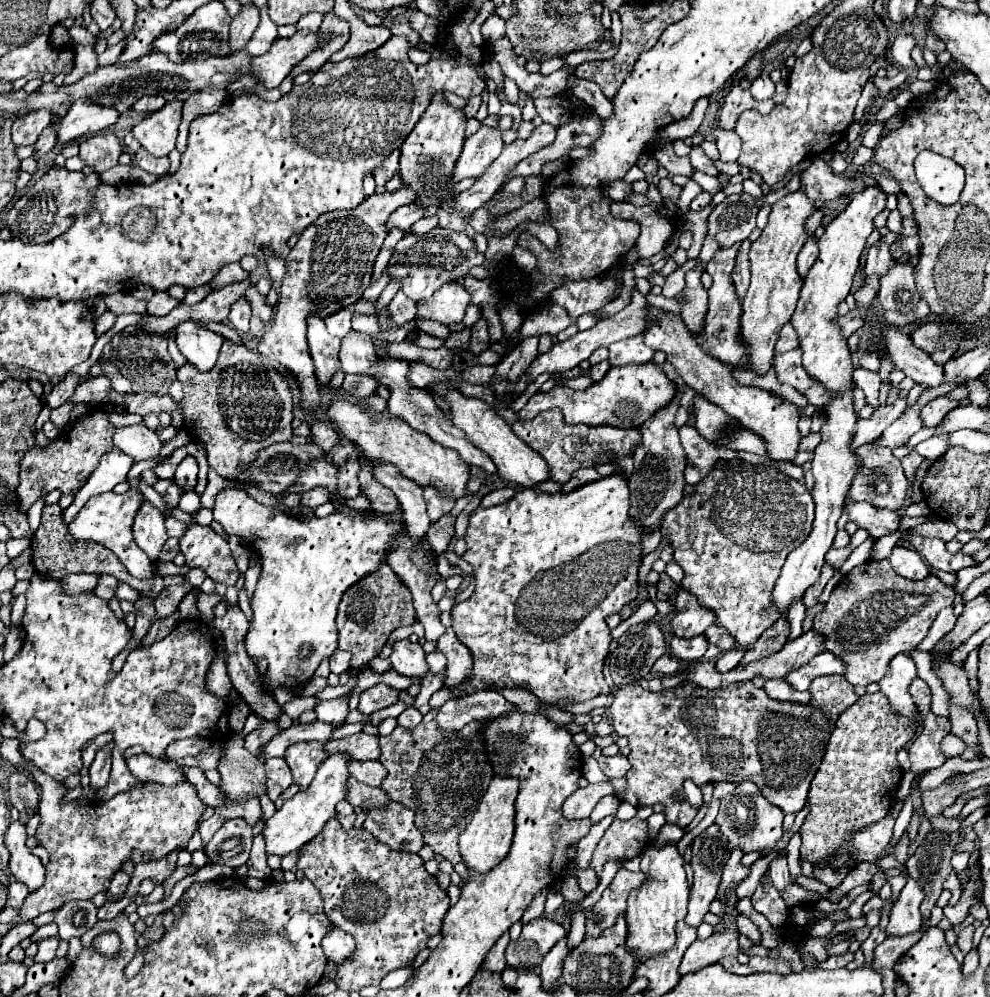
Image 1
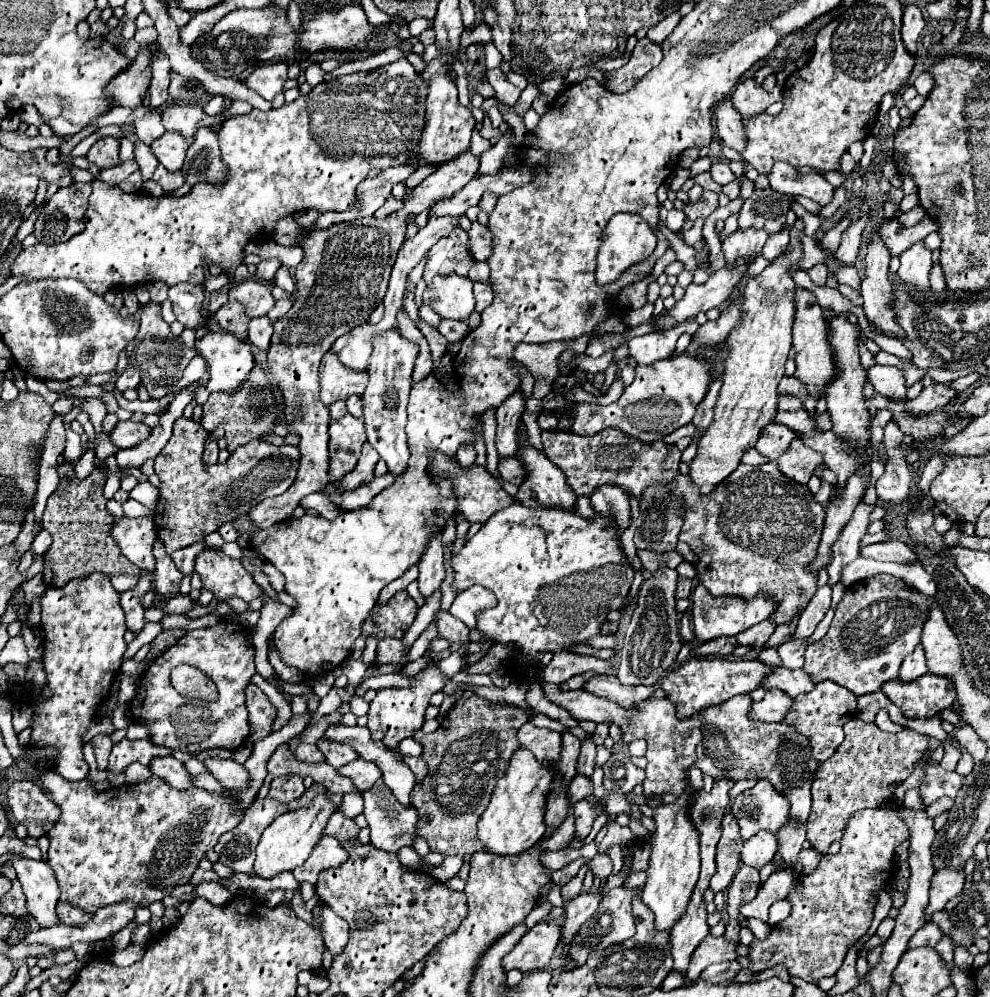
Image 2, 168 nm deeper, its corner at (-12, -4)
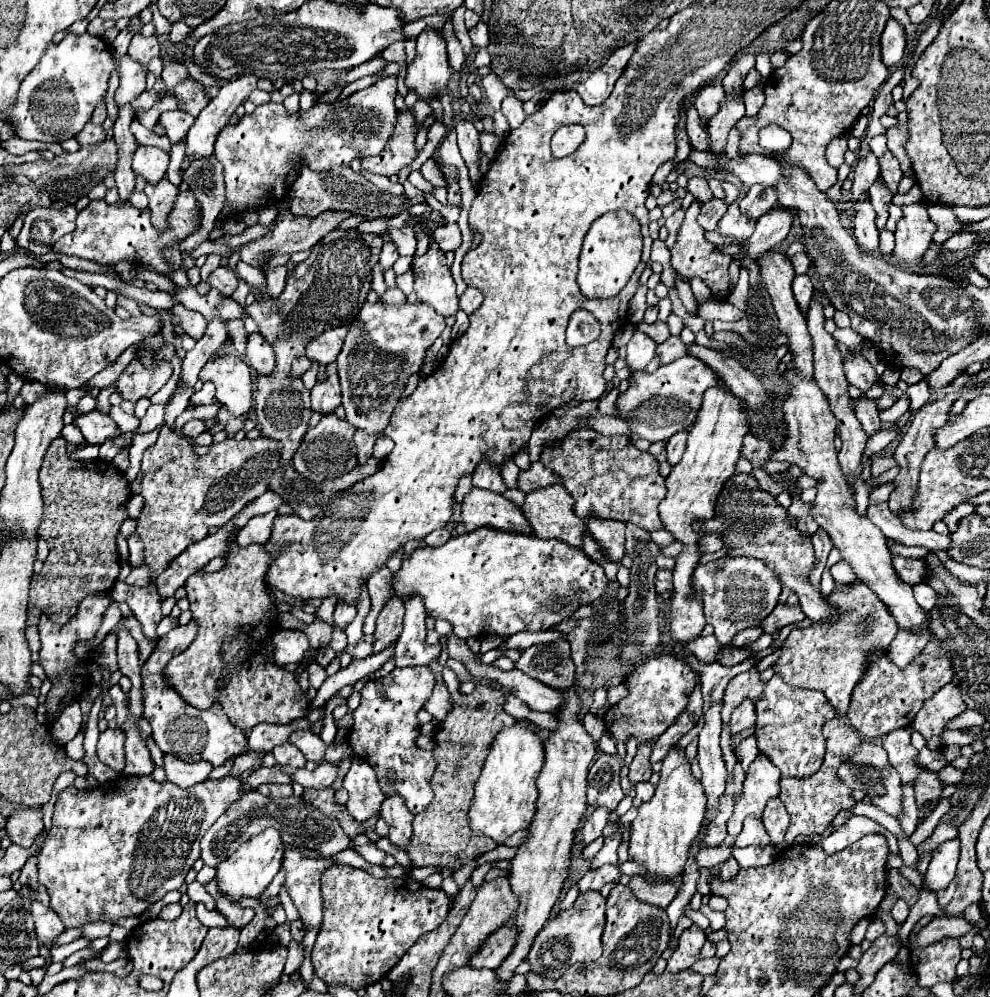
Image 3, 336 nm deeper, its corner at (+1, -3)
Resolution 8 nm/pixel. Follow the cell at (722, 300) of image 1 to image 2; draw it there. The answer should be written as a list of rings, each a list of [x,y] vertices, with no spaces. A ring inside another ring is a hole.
[[[736,230],[722,242],[722,250],[726,256],[726,266],[734,266],[736,260],[746,260],[760,256],[764,242],[768,240],[766,230]]]

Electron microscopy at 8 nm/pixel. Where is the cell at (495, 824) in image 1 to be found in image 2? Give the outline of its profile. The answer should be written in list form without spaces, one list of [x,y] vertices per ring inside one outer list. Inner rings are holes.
[[[516,750],[510,766],[492,792],[486,812],[478,820],[478,840],[496,856],[514,856],[532,848],[546,832],[544,804],[550,792],[552,774],[528,750]]]

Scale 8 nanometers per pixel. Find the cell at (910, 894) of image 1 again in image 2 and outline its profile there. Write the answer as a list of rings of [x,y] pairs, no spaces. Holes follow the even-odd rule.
[[[944,868],[938,870],[932,878],[930,884],[930,902],[926,906],[926,918],[928,922],[932,920],[932,916],[940,910],[944,910],[946,902],[950,898],[954,898],[956,894],[962,892],[964,888],[964,872],[962,870],[954,870],[954,868]]]

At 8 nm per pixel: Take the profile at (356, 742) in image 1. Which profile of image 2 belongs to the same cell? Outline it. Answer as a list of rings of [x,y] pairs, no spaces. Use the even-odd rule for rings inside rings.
[[[324,740],[316,742],[316,746],[326,756],[326,762],[334,768],[342,768],[342,766],[346,766],[358,758],[358,752],[354,752],[350,746],[342,746],[336,742],[324,742]]]

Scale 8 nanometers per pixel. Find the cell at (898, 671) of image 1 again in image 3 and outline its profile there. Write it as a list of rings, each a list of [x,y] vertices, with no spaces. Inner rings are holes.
[[[899,629],[897,637],[893,639],[893,645],[889,645],[891,661],[899,667],[907,667],[911,663],[911,659],[917,657],[919,651],[927,645],[929,639],[931,639],[929,629],[925,629],[923,633],[913,633],[913,631]]]

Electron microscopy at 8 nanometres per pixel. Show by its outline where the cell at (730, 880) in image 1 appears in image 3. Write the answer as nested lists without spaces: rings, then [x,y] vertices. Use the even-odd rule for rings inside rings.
[[[747,817],[743,821],[743,831],[737,835],[735,839],[735,845],[737,847],[749,847],[749,845],[759,845],[759,847],[765,847],[769,845],[769,835],[765,833],[765,827],[763,827],[763,821],[757,819],[757,817]]]

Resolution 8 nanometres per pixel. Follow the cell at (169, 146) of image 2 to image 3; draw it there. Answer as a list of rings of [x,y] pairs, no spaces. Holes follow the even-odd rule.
[[[139,145],[133,155],[133,173],[141,175],[147,183],[157,185],[157,181],[163,179],[169,165],[169,155],[159,147],[145,147]]]

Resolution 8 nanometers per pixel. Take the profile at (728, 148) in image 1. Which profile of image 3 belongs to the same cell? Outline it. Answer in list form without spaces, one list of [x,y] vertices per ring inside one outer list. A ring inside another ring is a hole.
[[[713,81],[705,87],[701,87],[701,91],[697,93],[695,97],[695,109],[699,111],[699,115],[705,115],[705,117],[713,117],[719,109],[719,101],[723,99],[725,91],[723,91],[723,85],[721,81]]]

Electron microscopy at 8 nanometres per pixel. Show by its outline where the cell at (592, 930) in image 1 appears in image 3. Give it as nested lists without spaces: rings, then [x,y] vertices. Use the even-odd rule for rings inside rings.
[[[589,891],[577,897],[571,909],[559,911],[535,937],[527,955],[531,973],[547,979],[559,979],[573,963],[587,963],[601,957],[601,935],[605,929],[605,899],[599,891]]]

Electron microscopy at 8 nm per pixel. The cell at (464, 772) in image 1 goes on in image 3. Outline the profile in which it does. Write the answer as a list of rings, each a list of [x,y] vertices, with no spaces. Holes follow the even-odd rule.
[[[443,651],[439,657],[441,663],[441,675],[443,681],[449,687],[449,693],[453,695],[455,709],[447,715],[443,725],[437,731],[437,747],[433,749],[437,759],[437,771],[433,775],[433,801],[415,815],[413,819],[413,839],[409,843],[407,855],[417,865],[441,865],[441,867],[453,867],[455,859],[465,865],[473,861],[475,857],[491,851],[497,847],[495,841],[489,841],[489,837],[481,837],[481,833],[473,833],[469,829],[469,805],[473,799],[473,787],[481,773],[483,761],[487,757],[487,751],[497,735],[497,731],[505,725],[513,725],[515,719],[503,711],[505,695],[491,687],[477,683],[475,691],[471,695],[459,695],[457,689],[457,675],[447,667],[447,653]]]

